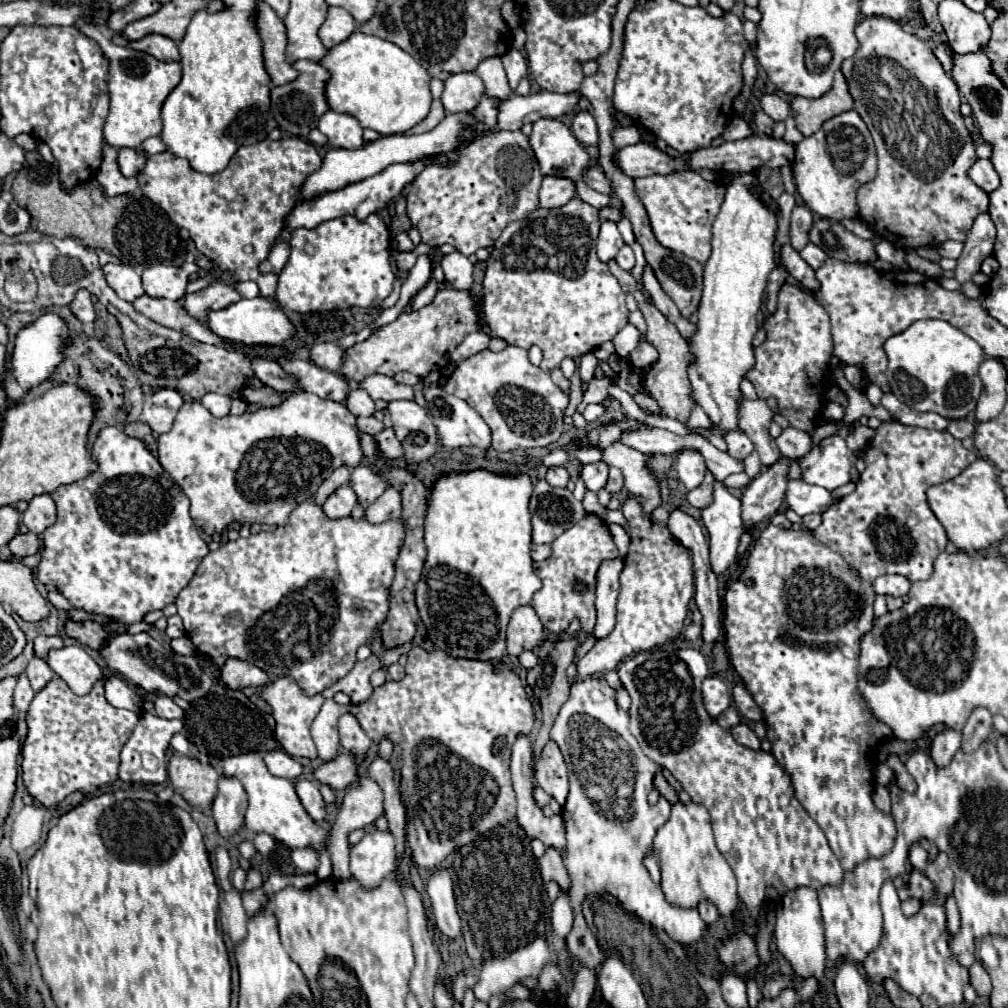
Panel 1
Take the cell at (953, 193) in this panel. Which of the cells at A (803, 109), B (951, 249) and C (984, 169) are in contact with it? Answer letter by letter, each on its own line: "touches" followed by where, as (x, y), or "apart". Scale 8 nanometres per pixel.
A: touches (848, 87)
B: touches (952, 240)
C: touches (973, 180)

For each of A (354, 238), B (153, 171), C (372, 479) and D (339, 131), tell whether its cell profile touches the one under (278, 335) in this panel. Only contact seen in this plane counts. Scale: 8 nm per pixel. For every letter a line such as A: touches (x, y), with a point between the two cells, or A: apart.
A: touches (278, 304)
B: touches (265, 297)
C: apart
D: apart

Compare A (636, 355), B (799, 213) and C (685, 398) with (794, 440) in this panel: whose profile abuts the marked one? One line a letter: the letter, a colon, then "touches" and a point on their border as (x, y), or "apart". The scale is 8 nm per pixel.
A: apart
B: apart
C: apart

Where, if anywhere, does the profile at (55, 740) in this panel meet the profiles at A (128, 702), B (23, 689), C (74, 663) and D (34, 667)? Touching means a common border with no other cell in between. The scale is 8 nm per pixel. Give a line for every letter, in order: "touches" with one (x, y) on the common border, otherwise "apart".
A: touches (114, 705)
B: touches (31, 702)
C: touches (73, 691)
D: touches (45, 684)

